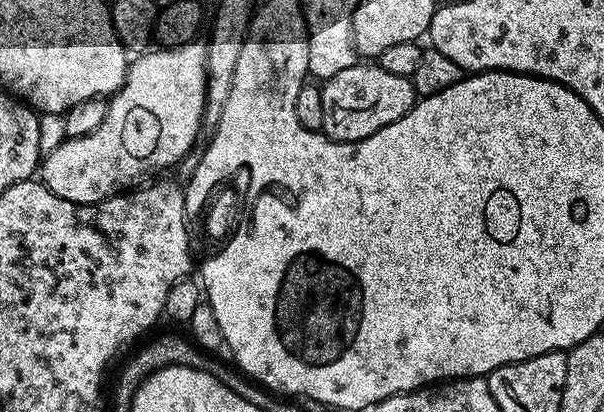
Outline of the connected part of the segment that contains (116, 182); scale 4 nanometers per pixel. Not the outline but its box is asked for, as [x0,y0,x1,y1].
[38,40,207,206]

